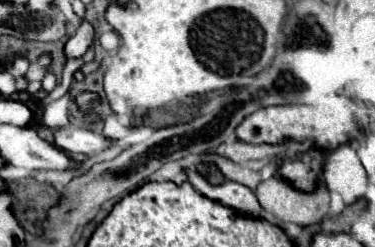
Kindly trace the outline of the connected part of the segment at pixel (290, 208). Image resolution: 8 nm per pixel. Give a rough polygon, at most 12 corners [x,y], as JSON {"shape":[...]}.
{"shape":[[279,177],[255,191],[281,223],[317,225],[329,209],[323,183],[313,193]]}

